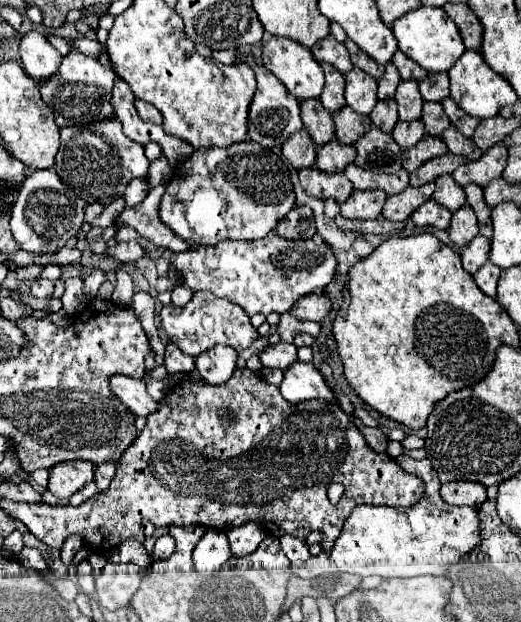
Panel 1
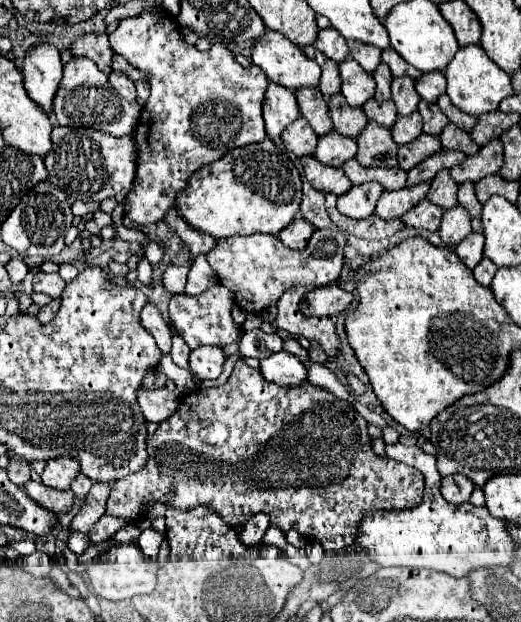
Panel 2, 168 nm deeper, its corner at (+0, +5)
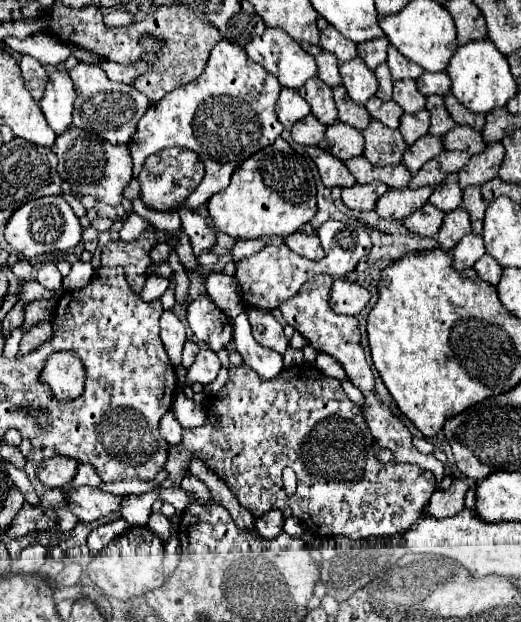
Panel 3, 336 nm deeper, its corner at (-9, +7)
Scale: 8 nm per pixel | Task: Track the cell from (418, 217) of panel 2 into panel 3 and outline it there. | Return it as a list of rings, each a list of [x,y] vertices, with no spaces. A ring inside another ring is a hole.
[[[426,202],[420,210],[416,210],[412,216],[408,216],[404,220],[404,226],[408,230],[416,230],[420,236],[428,236],[428,238],[436,238],[440,232],[440,226],[444,222],[444,212],[440,208],[436,208],[434,204]]]

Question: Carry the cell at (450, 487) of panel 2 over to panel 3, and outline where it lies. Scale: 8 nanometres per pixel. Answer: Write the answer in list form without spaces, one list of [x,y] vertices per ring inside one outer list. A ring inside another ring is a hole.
[[[456,478],[448,490],[436,490],[428,502],[426,514],[434,518],[448,518],[464,508],[464,496],[468,492],[468,482],[464,478]]]

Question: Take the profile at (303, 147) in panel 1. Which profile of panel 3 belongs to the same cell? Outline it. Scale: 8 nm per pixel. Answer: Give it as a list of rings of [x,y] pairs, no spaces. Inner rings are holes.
[[[310,114],[308,118],[296,122],[290,132],[292,132],[294,142],[298,142],[298,144],[302,144],[302,146],[318,146],[320,140],[324,138],[324,130],[326,128]]]

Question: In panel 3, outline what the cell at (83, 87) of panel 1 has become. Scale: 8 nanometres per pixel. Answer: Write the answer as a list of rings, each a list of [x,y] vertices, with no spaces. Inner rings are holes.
[[[78,62],[70,70],[70,78],[76,88],[76,102],[74,102],[74,118],[72,124],[78,128],[84,128],[88,132],[100,134],[110,144],[126,144],[130,142],[132,134],[136,132],[138,120],[146,114],[150,102],[148,98],[138,92],[134,86],[112,82],[106,72],[100,66]]]

